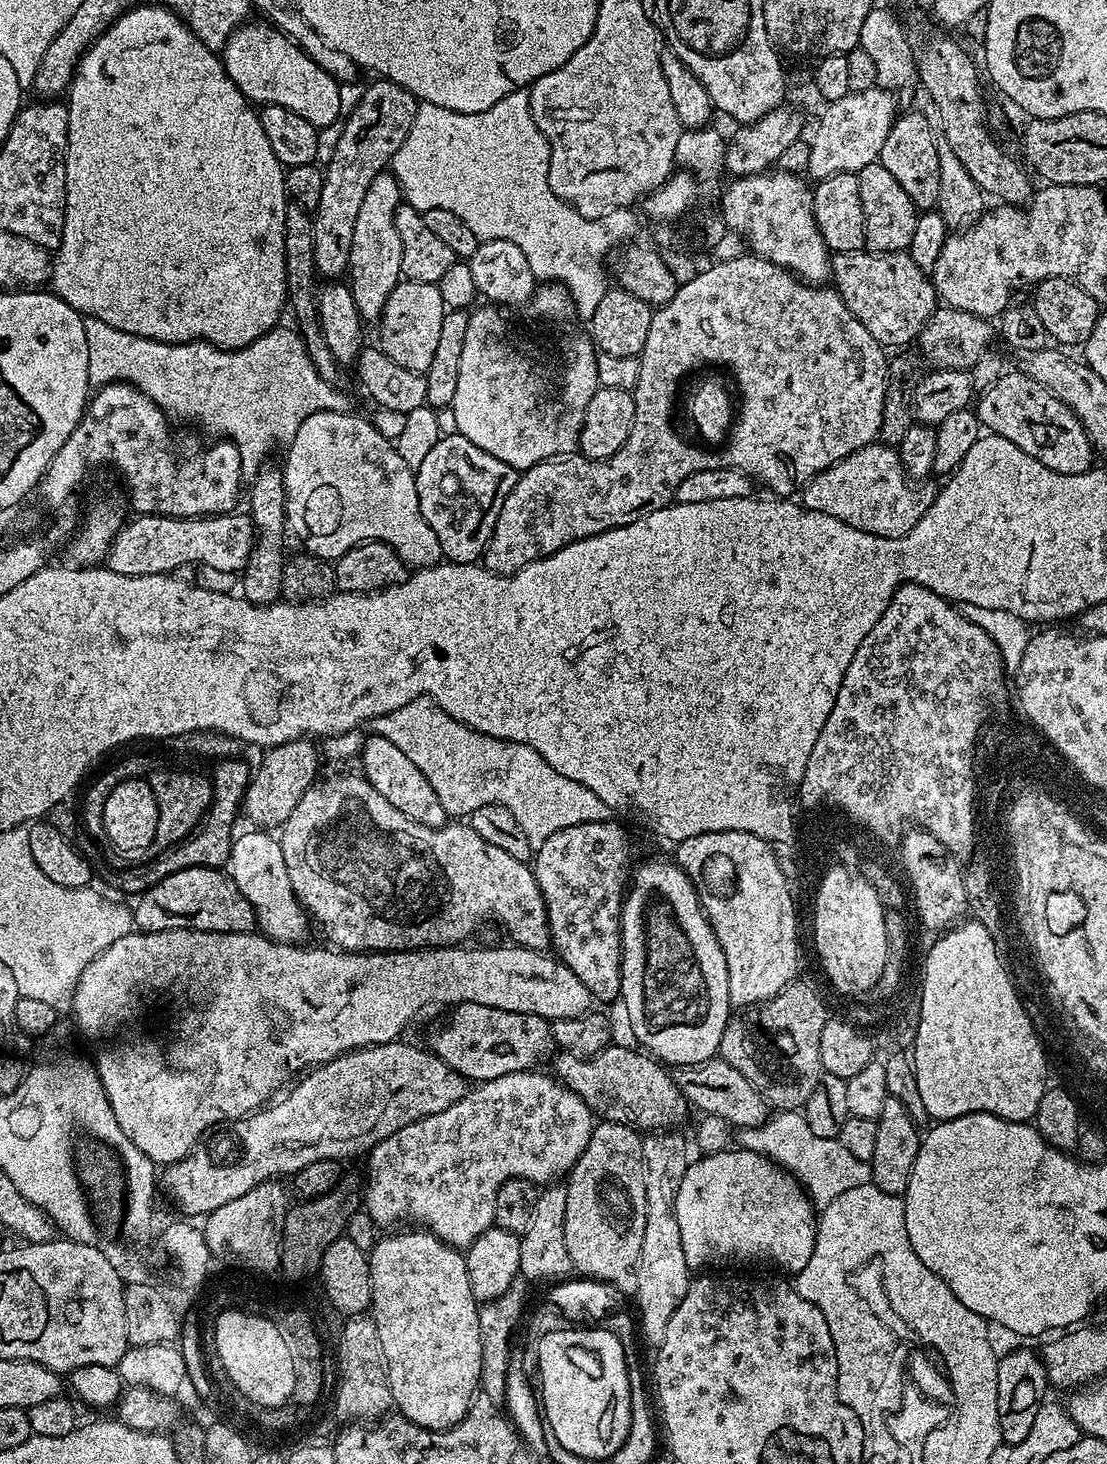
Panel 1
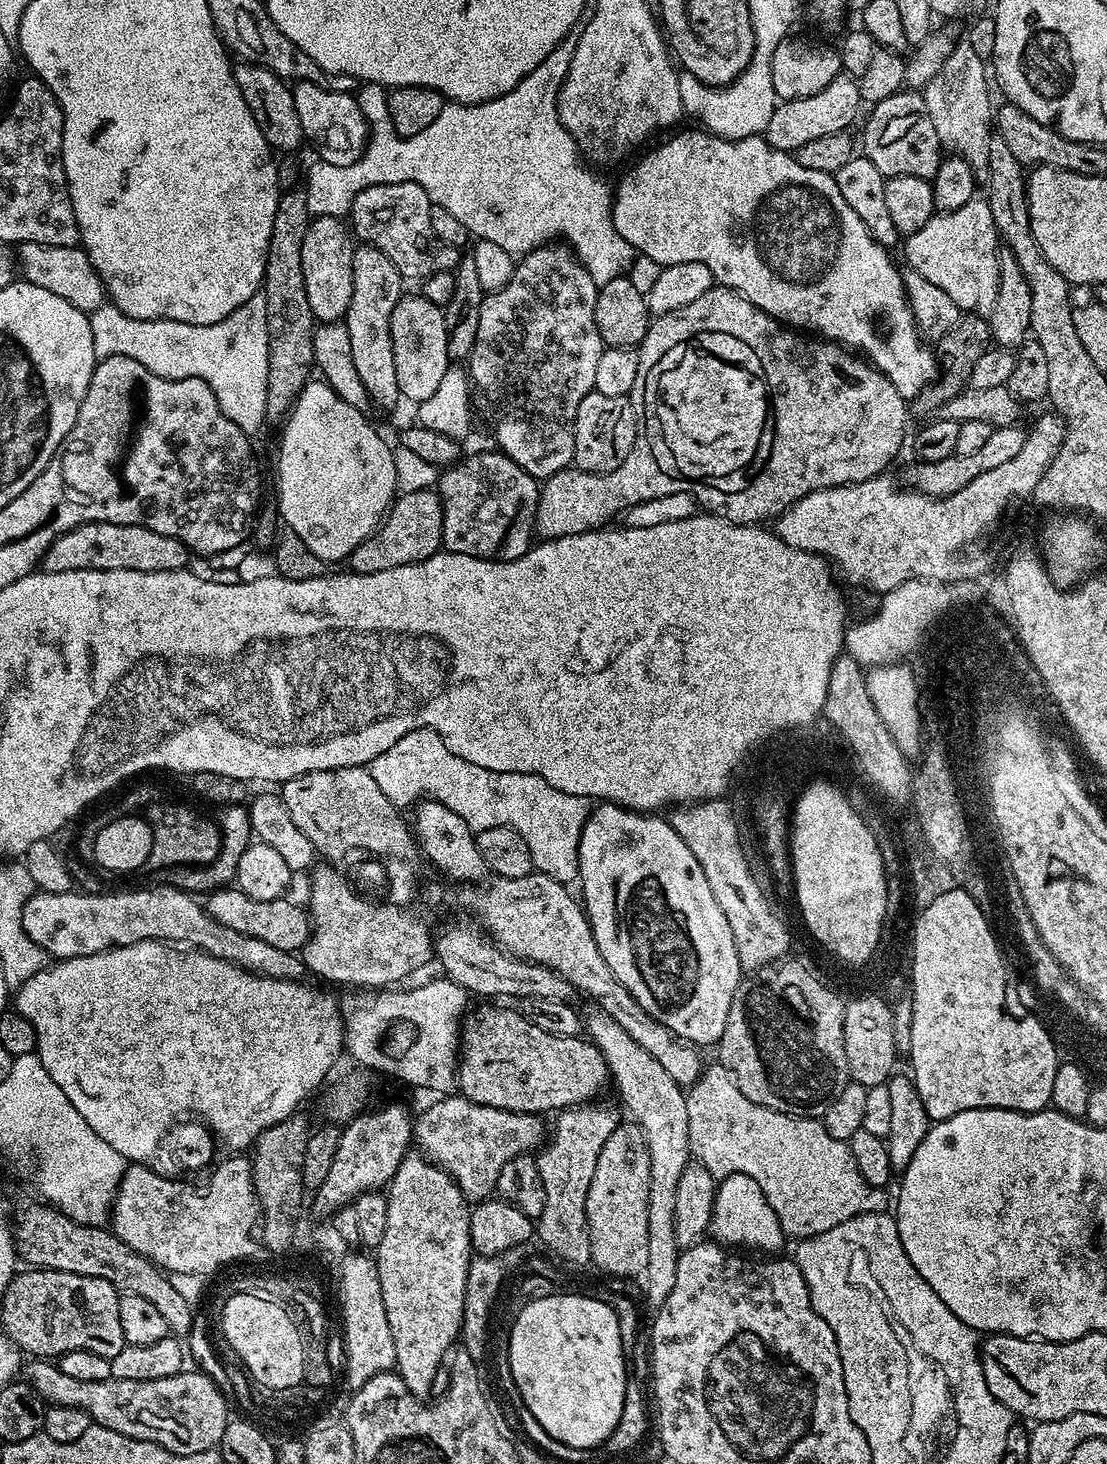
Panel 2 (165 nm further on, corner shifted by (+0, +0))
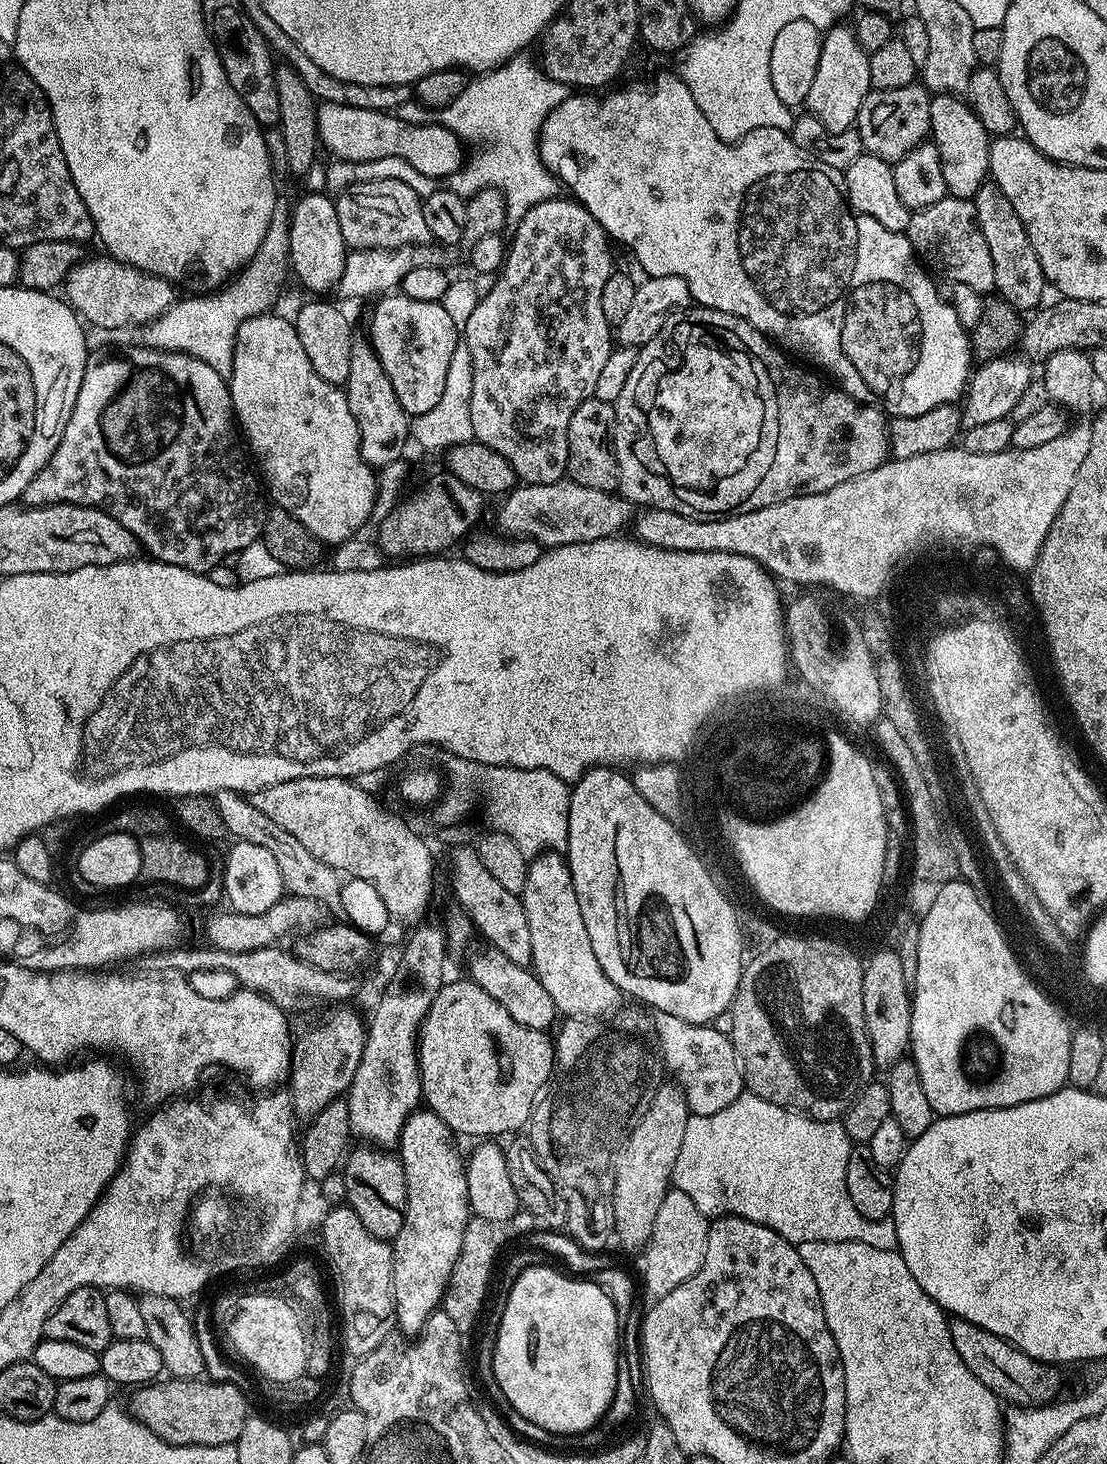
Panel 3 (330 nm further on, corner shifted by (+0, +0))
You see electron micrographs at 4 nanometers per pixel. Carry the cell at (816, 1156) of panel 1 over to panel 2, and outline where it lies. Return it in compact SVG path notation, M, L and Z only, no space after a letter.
M719 1062L713 1064L713 1068L703 1069L700 1079L686 1092L692 1156L717 1178L734 1174L746 1174L754 1178L754 1182L762 1186L774 1214L778 1214L778 1222L785 1237L792 1239L793 1236L793 1241L799 1242L814 1234L826 1234L826 1230L834 1230L834 1226L851 1217L862 1213L883 1212L889 1207L891 1193L866 1182L854 1163L847 1141L830 1138L819 1119L787 1116L778 1110L758 1106L758 1102L750 1102L750 1098L738 1090L728 1069Z

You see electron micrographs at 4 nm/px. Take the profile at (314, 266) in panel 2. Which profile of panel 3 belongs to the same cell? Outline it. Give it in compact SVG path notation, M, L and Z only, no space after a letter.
M312 192L300 201L293 203L288 217L290 230L290 265L294 276L297 276L312 294L328 294L337 287L346 270L346 258L350 251L348 243L342 238L342 230L338 227L338 210L335 199L331 195L323 196L320 192Z

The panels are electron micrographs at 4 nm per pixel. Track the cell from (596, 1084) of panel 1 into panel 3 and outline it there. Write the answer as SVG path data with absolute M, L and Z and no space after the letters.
M471 978L449 979L440 989L420 1027L416 1057L423 1103L436 1112L453 1133L480 1136L476 1138L500 1138L496 1136L516 1132L519 1128L521 1131L532 1116L532 1105L551 1081L552 1067L556 1065L553 1037L547 1031L519 1025L505 1007L500 1006Z

